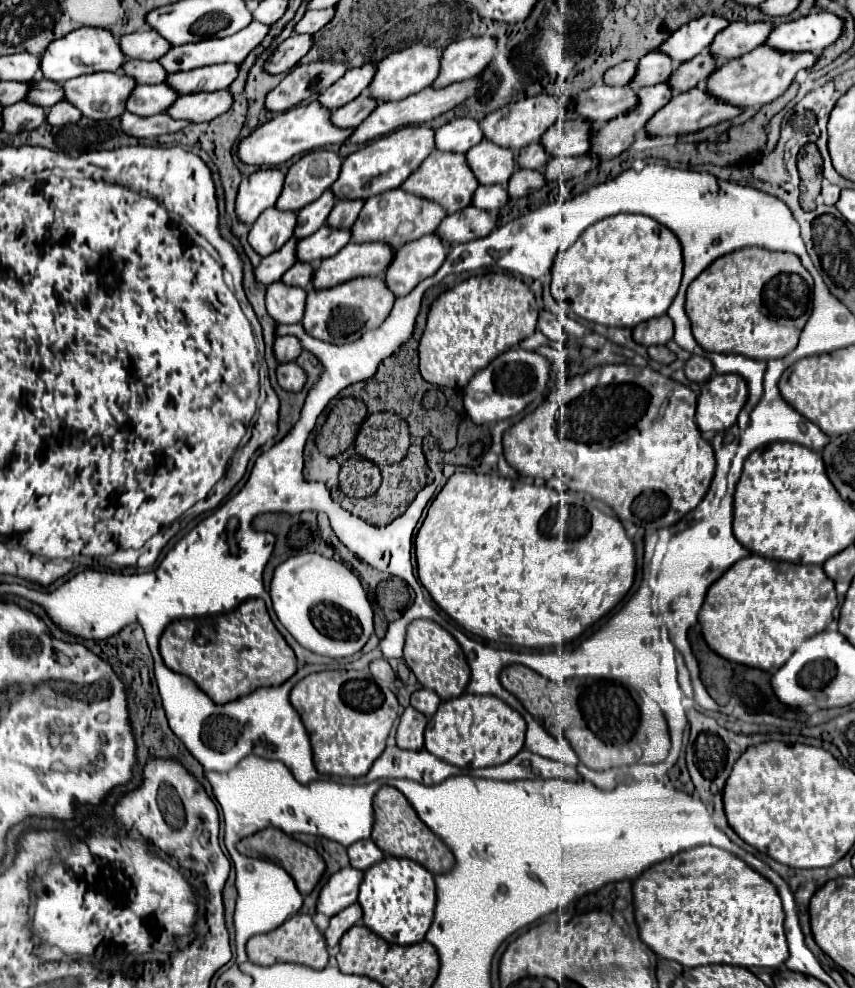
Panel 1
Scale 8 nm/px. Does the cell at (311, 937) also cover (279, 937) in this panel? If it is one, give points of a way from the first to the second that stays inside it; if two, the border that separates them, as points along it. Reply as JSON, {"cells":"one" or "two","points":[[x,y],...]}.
{"cells":"one","points":[[295,939]]}

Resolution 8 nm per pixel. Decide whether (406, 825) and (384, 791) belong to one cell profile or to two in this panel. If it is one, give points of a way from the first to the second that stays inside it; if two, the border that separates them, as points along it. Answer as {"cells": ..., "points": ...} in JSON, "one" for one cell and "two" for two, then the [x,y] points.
{"cells":"one","points":[[403,805]]}

